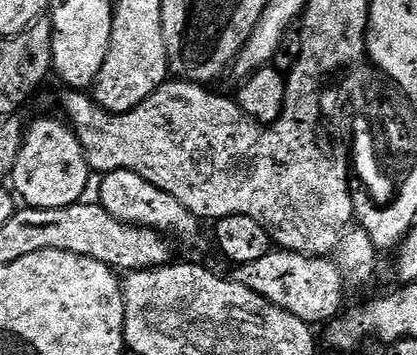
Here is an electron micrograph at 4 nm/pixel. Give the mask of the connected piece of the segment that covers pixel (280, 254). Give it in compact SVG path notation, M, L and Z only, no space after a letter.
M274 248L268 256L260 256L260 260L252 260L252 264L237 267L236 273L236 280L256 292L256 296L264 296L264 300L276 304L276 308L284 308L284 312L292 312L292 316L300 316L305 322L329 324L343 313L342 301L348 286L337 261L329 257Z

